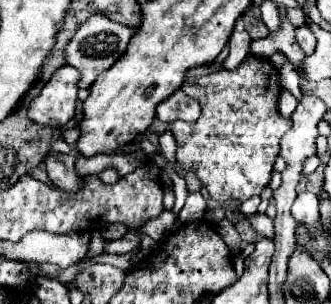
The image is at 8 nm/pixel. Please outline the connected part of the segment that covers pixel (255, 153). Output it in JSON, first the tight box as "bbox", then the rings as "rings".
{"bbox":[169,54,291,202],"rings":[[[249,54],[235,70],[187,78],[181,90],[201,104],[199,120],[169,124],[177,142],[175,156],[183,170],[195,168],[215,202],[229,198],[243,202],[261,194],[271,182],[279,140],[291,126],[291,120],[277,112],[279,74],[273,64]]]}

